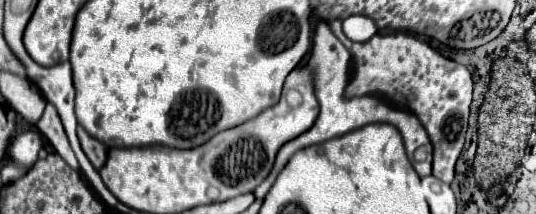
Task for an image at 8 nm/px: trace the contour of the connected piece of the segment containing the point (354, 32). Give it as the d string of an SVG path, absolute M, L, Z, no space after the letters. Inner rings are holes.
M350 16L350 18L346 18L342 22L342 30L352 42L366 42L378 32L376 24L368 16Z

